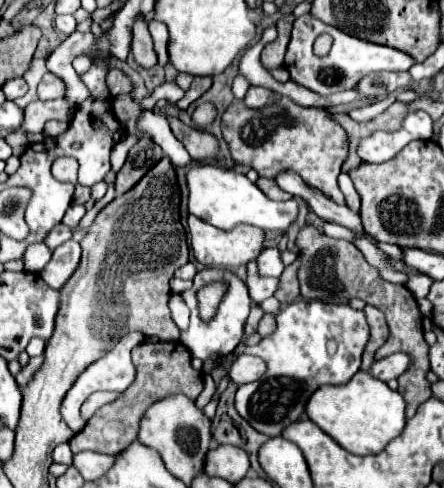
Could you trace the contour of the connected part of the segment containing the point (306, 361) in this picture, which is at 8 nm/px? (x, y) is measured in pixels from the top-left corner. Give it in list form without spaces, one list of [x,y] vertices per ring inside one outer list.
[[[294,301],[290,305],[286,305],[278,315],[278,329],[274,335],[262,339],[258,345],[254,347],[246,347],[246,345],[238,345],[234,349],[234,353],[230,353],[230,357],[236,357],[246,353],[246,355],[256,355],[262,357],[266,363],[266,373],[260,377],[260,381],[254,381],[250,385],[242,385],[236,391],[236,411],[240,413],[240,417],[244,417],[254,429],[258,429],[260,433],[268,435],[268,437],[276,437],[282,433],[284,427],[288,427],[290,423],[298,421],[300,415],[304,413],[306,401],[308,397],[320,387],[320,385],[340,385],[350,381],[350,377],[354,377],[354,373],[360,369],[360,357],[364,353],[364,347],[370,339],[370,327],[366,323],[364,311],[356,311],[346,303],[324,303],[324,301]]]

